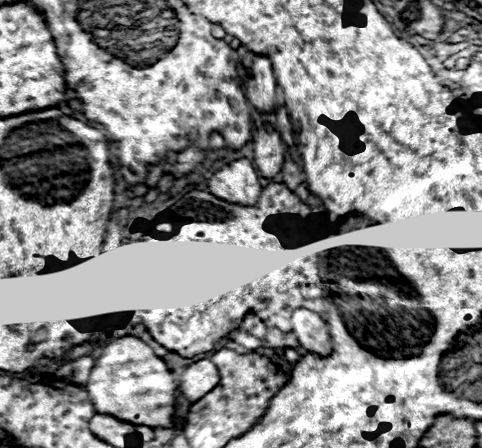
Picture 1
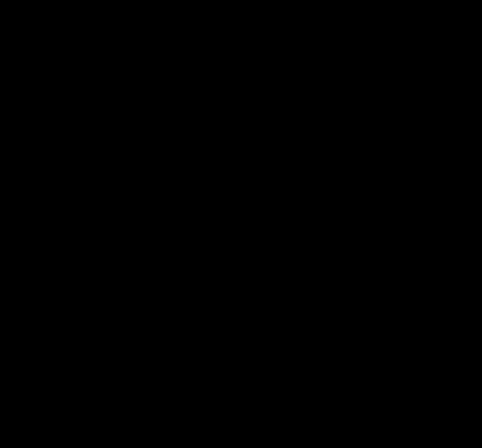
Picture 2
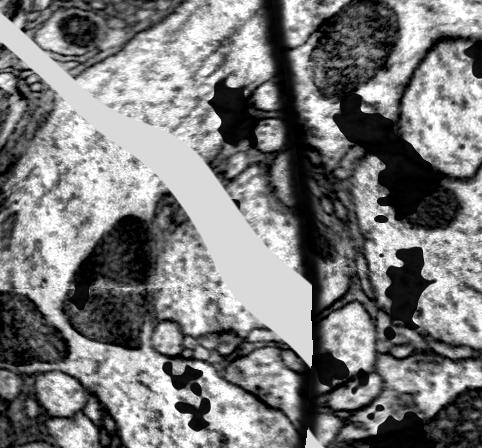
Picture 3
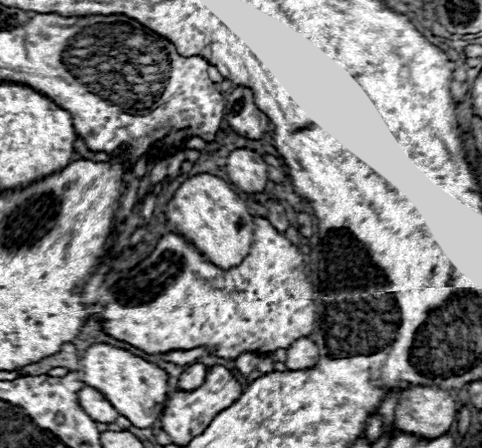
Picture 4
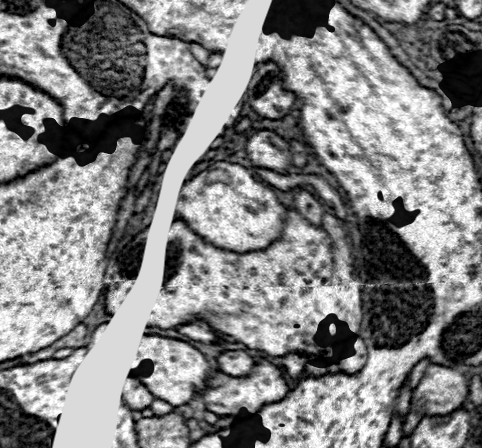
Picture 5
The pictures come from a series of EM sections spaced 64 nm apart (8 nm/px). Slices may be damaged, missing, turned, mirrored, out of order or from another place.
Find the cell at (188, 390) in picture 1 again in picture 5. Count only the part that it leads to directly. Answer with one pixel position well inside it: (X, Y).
(237, 363)

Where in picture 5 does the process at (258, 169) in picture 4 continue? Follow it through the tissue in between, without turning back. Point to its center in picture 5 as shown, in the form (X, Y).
(267, 150)

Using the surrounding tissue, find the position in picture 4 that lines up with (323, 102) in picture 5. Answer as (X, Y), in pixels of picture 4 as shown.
(299, 121)

